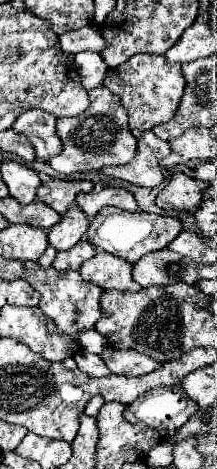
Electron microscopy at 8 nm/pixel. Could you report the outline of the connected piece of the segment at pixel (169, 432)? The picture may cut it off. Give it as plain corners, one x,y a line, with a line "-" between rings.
162,387
150,393
144,393
134,403
130,403
124,411
124,419
130,423
146,423
156,429
162,439
170,439
176,429
180,429
196,411
198,403
190,401
182,387

